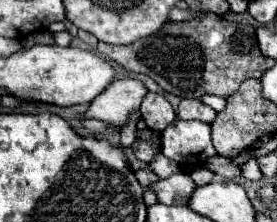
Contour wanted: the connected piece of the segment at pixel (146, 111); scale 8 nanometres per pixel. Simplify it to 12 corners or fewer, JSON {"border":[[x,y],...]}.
{"border":[[158,93],[142,99],[142,119],[164,131],[176,119],[172,105]]}

